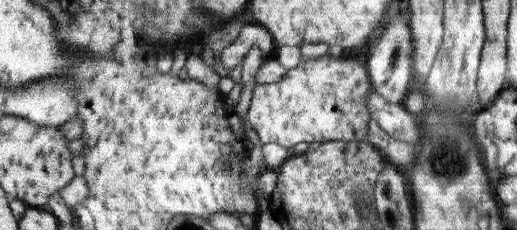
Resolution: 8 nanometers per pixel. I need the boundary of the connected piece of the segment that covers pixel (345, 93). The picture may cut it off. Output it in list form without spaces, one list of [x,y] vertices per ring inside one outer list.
[[[327,53],[316,60],[308,60],[302,66],[294,68],[282,82],[259,84],[254,91],[249,120],[265,143],[278,142],[282,146],[294,148],[300,142],[330,142],[346,140],[360,142],[369,140],[370,123],[374,119],[369,109],[370,94],[376,92],[374,82],[367,65],[350,62],[343,58],[334,58]]]

